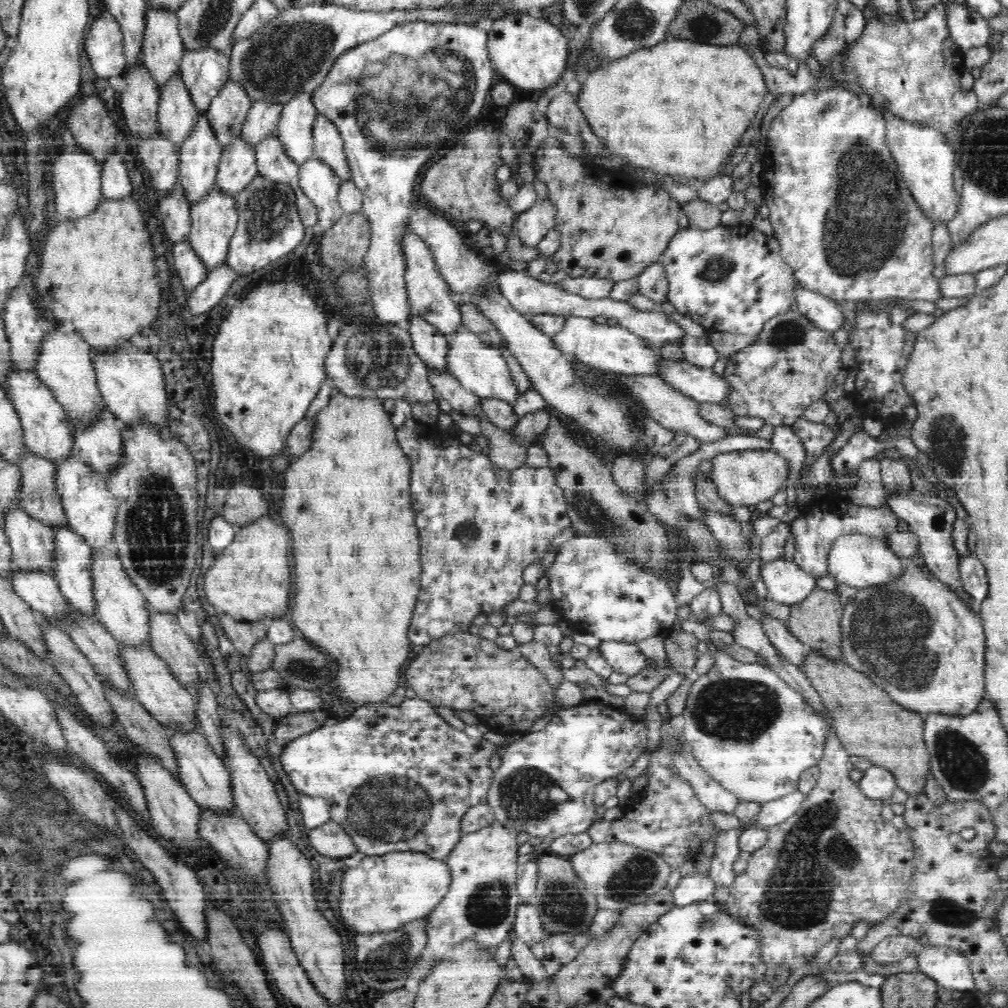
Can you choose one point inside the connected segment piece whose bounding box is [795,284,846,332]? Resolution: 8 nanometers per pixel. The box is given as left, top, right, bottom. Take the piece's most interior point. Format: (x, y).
(823, 312)

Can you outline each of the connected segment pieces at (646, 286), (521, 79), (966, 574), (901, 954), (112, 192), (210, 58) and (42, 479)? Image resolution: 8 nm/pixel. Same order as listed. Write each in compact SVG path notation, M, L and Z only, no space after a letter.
M655 262L647 266L637 276L639 292L652 300L652 303L660 309L660 306L669 300L669 282L664 270L664 265Z
M514 11L495 20L488 33L488 54L500 80L536 94L554 86L568 69L568 40L554 18L534 18Z
M973 551L960 556L958 570L962 588L977 604L980 604L987 597L989 589L985 566Z
M888 936L876 944L868 956L878 964L887 965L908 958L910 954L917 953L920 947L919 942L910 936Z
M117 151L108 153L101 164L103 169L102 194L111 200L122 200L132 196L133 187L129 172Z
M214 48L185 50L179 72L199 112L206 112L231 74L229 55Z
M25 448L24 451L19 462L21 476L19 504L32 519L42 521L50 528L68 525L60 495L55 489L54 463Z

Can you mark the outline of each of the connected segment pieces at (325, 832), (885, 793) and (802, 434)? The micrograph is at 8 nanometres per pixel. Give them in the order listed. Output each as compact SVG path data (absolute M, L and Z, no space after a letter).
M332 819L310 829L308 838L311 846L326 857L343 859L358 851L352 837Z
M870 765L857 784L868 799L880 801L890 798L898 788L891 771L878 765Z
M802 417L792 424L792 429L805 447L807 459L804 465L810 466L812 462L824 454L824 450L836 438L839 428L837 428L836 423L832 426L826 426L823 422L812 422Z

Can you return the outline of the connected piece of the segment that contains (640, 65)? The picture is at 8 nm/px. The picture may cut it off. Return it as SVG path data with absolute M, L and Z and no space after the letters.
M666 39L656 44L656 46L642 48L610 62L608 66L599 67L588 71L582 76L582 85L577 98L578 107L584 113L586 121L596 136L604 140L604 146L609 154L614 155L623 162L628 162L632 168L639 167L646 170L651 175L668 175L675 179L689 180L692 178L710 180L717 177L718 172L722 172L730 162L732 146L736 146L742 140L742 134L752 126L758 106L766 96L766 81L764 75L758 68L752 56L748 52L736 45L713 45L698 43L698 41L688 42L688 40Z

